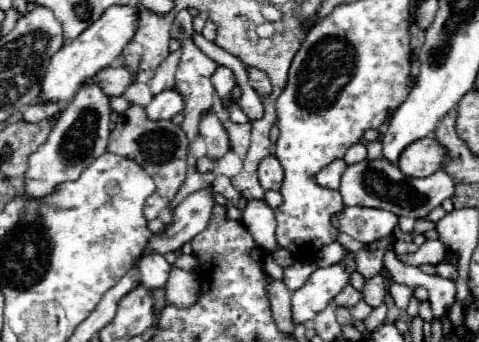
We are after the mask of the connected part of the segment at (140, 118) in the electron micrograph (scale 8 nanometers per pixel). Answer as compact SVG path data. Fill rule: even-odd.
M131 104L125 112L119 114L117 126L109 136L107 152L135 160L139 166L143 166L151 174L151 178L155 178L157 190L145 200L145 208L143 208L143 216L147 220L161 216L161 212L169 208L171 200L181 188L185 180L185 170L187 170L187 146L189 146L189 140L181 130L181 126L177 126L171 120L149 120L143 106Z

